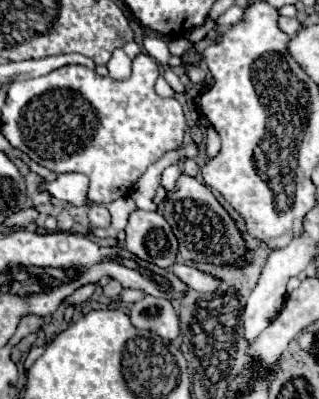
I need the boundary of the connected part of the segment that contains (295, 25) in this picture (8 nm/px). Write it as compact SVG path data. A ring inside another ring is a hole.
M279 16L279 28L289 34L289 36L295 36L299 30L301 30L301 22L297 18L285 18L285 16Z

